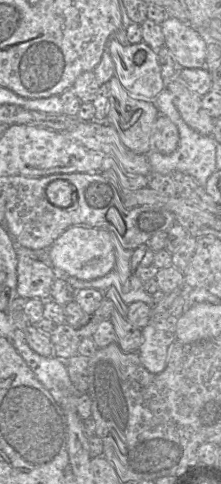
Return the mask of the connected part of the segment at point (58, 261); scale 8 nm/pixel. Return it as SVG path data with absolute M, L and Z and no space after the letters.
M74 226L62 233L47 249L48 263L57 271L80 280L93 280L108 274L115 266L115 249L109 232L103 228Z

